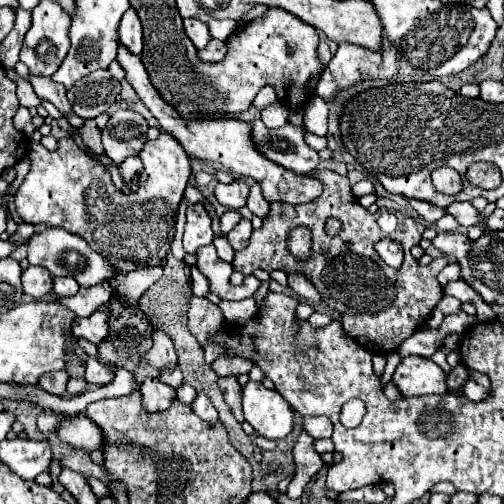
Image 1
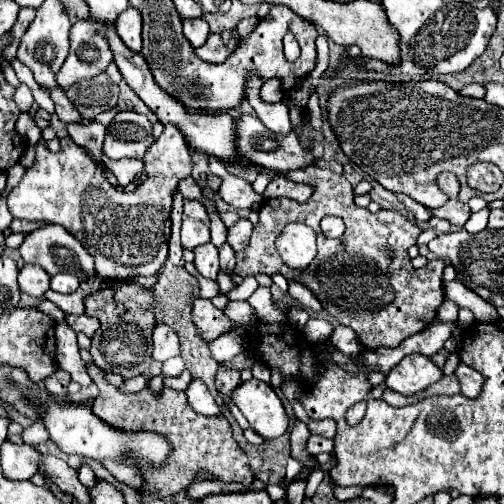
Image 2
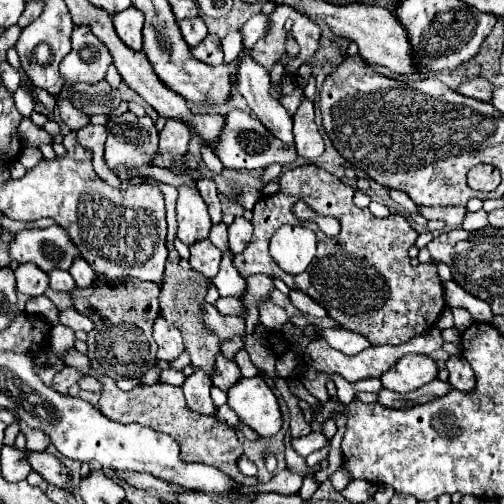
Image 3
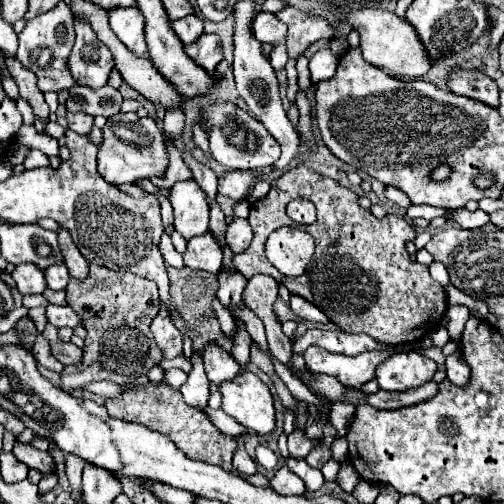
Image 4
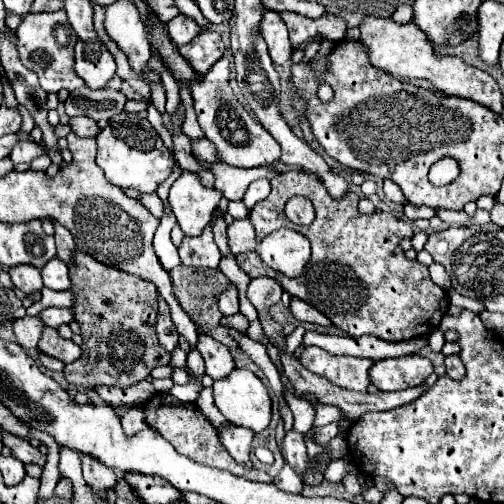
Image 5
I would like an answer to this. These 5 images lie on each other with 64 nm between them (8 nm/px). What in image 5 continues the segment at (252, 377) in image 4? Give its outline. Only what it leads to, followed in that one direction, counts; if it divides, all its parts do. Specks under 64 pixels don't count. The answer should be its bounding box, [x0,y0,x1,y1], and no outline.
[214,370,272,432]

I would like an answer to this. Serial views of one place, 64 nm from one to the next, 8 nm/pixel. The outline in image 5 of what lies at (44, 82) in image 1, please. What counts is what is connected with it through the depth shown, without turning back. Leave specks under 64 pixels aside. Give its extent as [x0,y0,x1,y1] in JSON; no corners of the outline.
[70,116,100,136]

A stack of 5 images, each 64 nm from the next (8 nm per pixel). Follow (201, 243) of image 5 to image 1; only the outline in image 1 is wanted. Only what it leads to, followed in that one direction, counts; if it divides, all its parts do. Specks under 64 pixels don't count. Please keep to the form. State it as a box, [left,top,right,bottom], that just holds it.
[196,244,262,300]

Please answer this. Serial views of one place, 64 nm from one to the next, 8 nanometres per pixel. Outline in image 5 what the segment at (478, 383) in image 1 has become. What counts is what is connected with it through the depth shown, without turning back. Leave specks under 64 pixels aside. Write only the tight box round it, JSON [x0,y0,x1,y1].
[446,354,466,380]

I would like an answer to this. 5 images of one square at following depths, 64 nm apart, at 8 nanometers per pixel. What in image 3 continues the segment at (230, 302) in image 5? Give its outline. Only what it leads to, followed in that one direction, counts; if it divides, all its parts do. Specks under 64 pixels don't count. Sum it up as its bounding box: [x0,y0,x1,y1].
[212,252,246,296]

